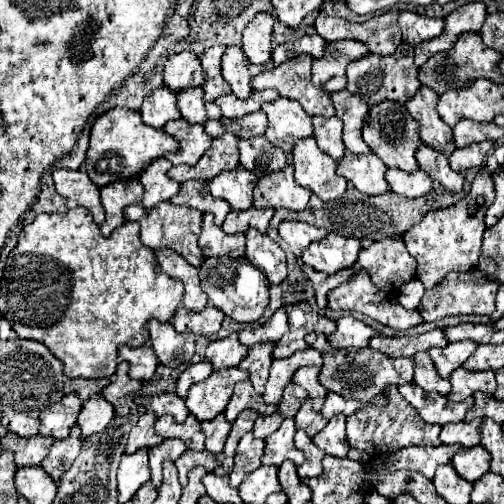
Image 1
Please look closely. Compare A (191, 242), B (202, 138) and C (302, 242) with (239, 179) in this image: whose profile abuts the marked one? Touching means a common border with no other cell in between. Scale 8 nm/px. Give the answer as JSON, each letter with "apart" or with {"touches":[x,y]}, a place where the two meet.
{"A":"apart","B":"apart","C":"apart"}

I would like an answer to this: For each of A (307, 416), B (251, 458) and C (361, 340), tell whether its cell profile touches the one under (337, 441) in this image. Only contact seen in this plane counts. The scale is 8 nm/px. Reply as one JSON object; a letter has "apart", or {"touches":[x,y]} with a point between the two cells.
{"A":{"touches":[320,429]},"B":"apart","C":"apart"}

